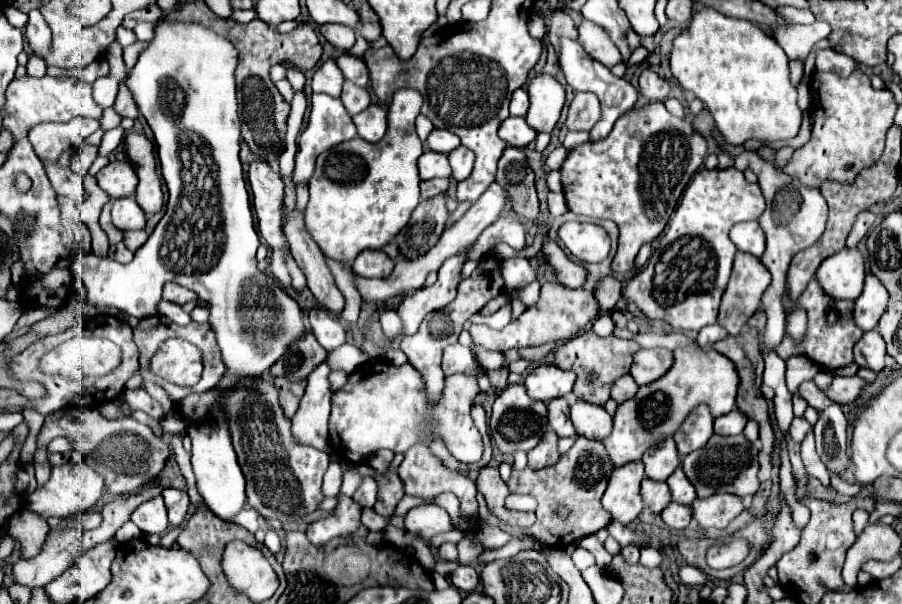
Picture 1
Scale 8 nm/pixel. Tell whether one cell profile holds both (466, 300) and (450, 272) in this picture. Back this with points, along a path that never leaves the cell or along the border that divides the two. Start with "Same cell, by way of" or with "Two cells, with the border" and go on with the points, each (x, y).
Two cells, with the border (403, 337), (414, 335), (428, 314), (448, 306), (457, 296), (457, 289), (461, 281)

